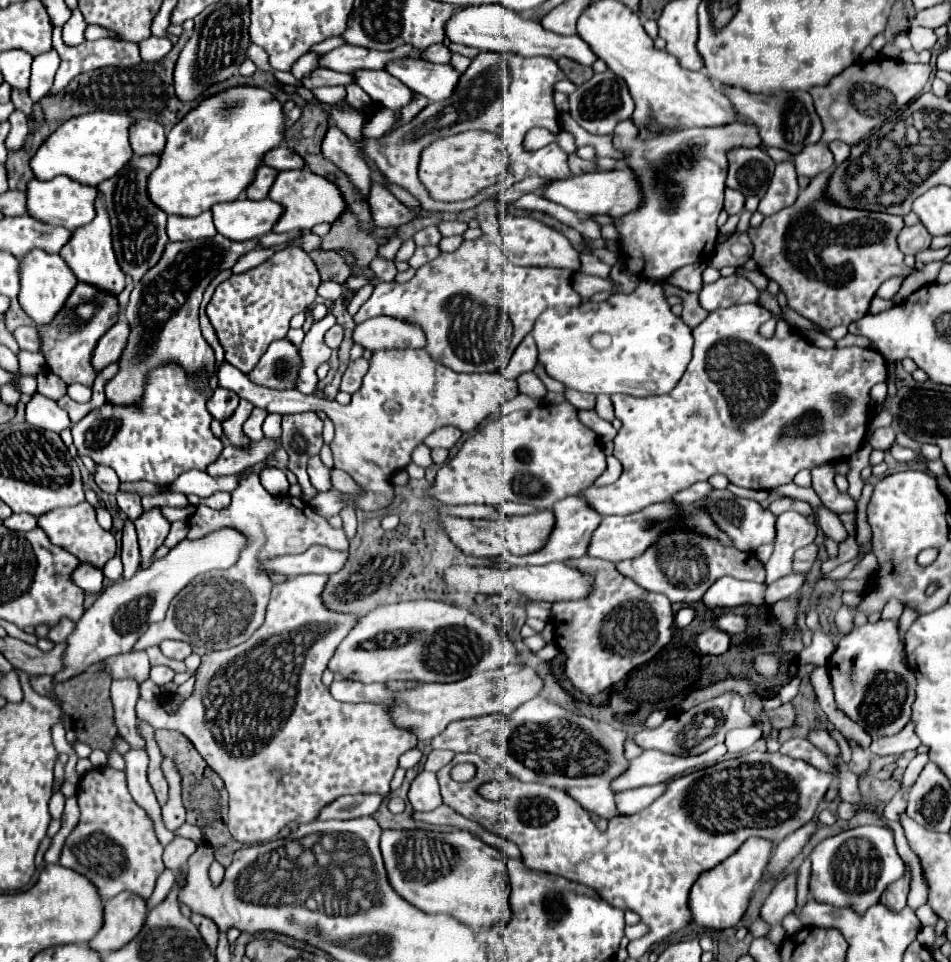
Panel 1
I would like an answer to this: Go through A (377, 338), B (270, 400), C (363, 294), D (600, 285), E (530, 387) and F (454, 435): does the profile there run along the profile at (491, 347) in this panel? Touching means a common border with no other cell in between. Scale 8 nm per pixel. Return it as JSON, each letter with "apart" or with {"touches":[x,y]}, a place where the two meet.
{"A":{"touches":[400,320]},"B":{"touches":[440,361]},"C":{"touches":[364,301]},"D":{"touches":[575,289]},"E":"apart","F":"apart"}

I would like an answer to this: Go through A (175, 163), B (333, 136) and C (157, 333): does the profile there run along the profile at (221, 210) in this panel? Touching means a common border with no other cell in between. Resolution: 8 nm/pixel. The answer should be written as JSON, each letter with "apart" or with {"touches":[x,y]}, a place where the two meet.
{"A":{"touches":[227,202]},"B":"apart","C":{"touches":[234,239]}}

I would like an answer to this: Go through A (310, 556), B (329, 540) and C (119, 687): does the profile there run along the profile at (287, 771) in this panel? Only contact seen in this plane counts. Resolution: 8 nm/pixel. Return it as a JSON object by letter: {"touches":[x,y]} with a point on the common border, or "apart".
{"A":{"touches":[309,573]},"B":{"touches":[251,634]},"C":{"touches":[135,710]}}

